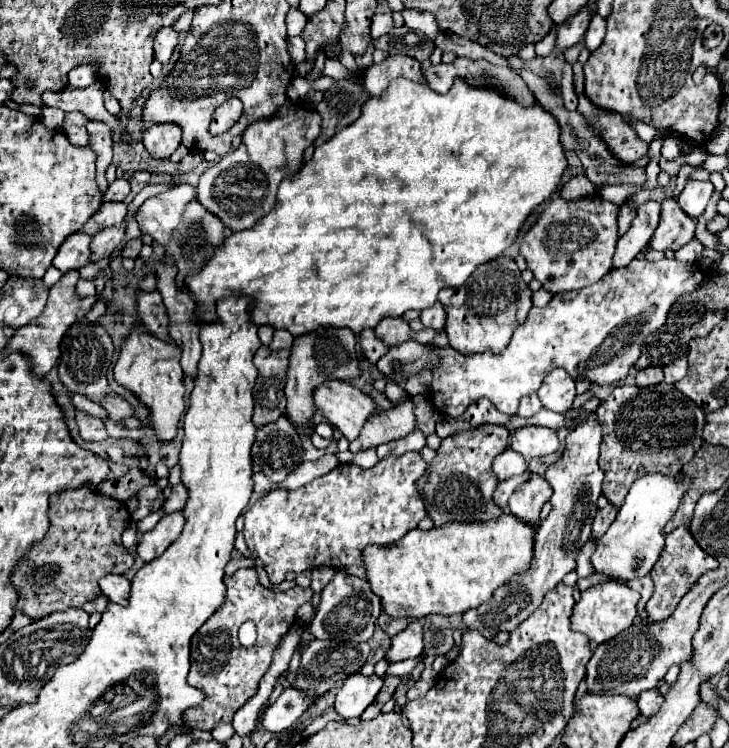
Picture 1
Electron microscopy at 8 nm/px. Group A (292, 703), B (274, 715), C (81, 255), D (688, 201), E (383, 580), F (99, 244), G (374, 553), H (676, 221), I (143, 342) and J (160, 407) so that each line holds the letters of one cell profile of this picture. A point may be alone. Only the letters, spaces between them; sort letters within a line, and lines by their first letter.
A B
C
D
E G
F
H
I J

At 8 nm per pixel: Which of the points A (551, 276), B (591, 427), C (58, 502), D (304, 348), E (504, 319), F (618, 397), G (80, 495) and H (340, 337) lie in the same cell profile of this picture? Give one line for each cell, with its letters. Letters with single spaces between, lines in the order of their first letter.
A
B
C G
D H
E
F

